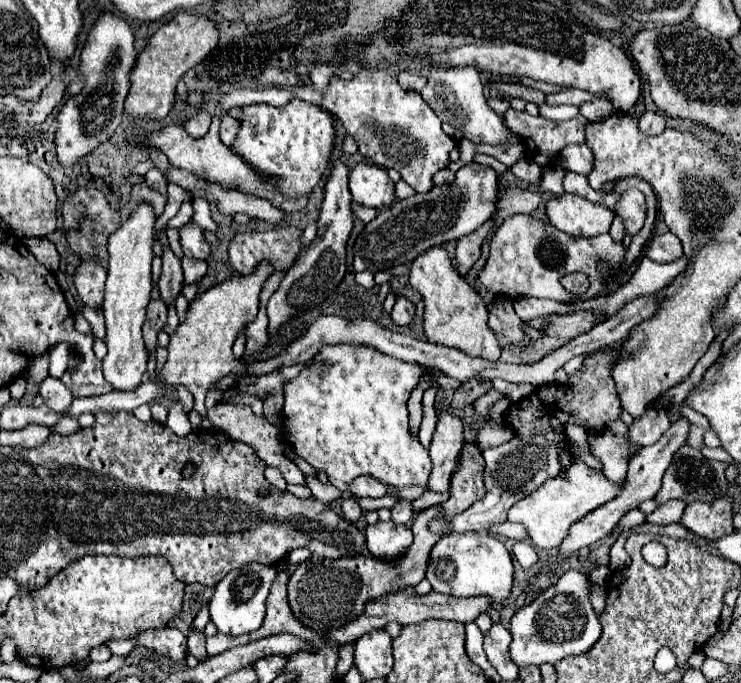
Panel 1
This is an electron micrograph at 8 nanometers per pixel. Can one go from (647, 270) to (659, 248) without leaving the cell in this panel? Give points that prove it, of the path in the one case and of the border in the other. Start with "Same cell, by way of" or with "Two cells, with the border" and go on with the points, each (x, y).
Two cells, with the border (644, 254), (650, 260), (659, 263), (670, 263), (673, 262), (675, 259), (681, 258), (683, 255)

